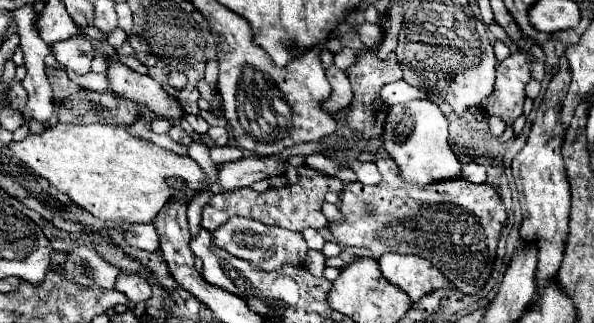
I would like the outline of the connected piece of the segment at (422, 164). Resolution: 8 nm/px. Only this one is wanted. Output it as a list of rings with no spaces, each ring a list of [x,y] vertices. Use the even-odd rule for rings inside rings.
[[[411,100],[407,104],[389,108],[381,140],[383,140],[383,148],[387,150],[387,154],[395,160],[403,182],[429,186],[433,182],[461,176],[461,164],[447,142],[449,140],[447,126],[449,122],[439,110],[439,106],[427,100]]]

